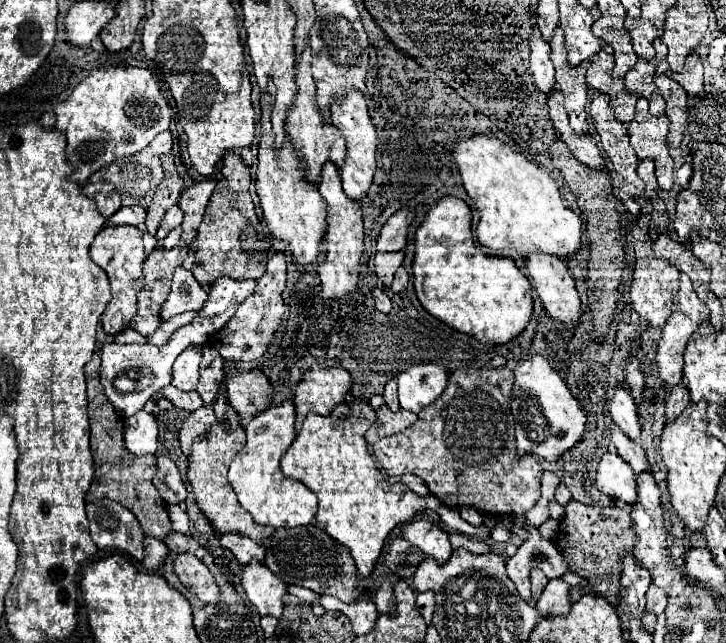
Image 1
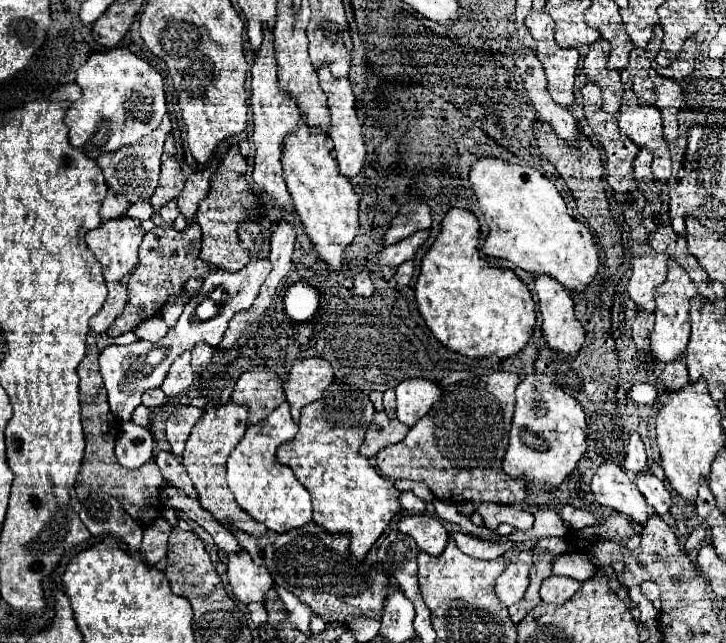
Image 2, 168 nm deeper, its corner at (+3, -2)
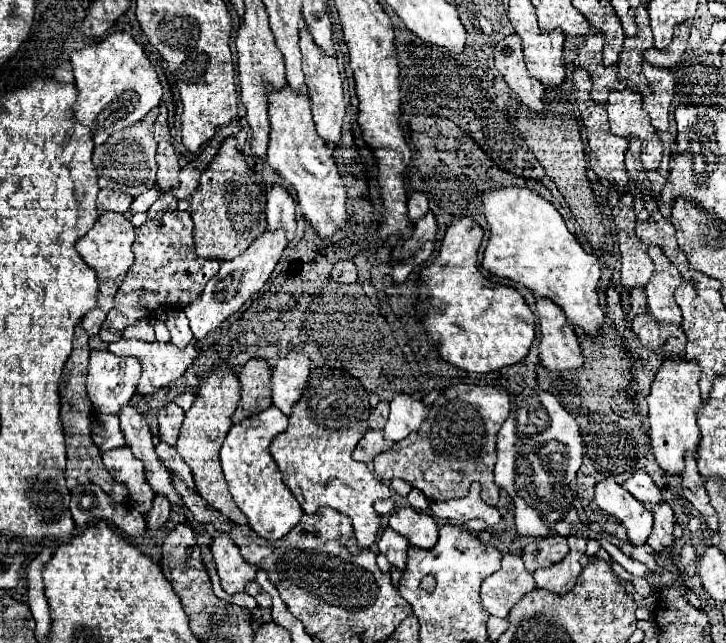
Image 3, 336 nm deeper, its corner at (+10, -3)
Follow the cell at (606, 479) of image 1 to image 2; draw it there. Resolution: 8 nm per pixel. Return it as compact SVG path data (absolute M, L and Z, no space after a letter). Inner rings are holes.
M604 461L592 477L592 493L600 505L622 511L636 523L648 519L648 505L636 483L612 461Z

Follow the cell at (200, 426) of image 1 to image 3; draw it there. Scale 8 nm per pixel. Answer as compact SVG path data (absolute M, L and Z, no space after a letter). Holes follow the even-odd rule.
M167 404L165 408L159 410L159 438L171 446L175 446L177 436L179 436L179 428L183 424L183 408L179 408L177 404Z

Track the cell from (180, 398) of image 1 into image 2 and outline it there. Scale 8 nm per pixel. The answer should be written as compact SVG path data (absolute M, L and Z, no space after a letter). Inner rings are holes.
M152 389L152 391L146 391L146 393L142 395L142 405L148 407L148 409L162 407L162 405L166 405L166 401L168 401L168 397L166 397L160 389Z

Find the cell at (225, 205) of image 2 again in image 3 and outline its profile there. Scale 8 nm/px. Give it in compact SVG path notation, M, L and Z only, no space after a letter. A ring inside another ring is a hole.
M233 136L225 138L217 156L201 174L199 186L191 196L191 218L195 222L195 252L201 258L231 260L267 230L265 222L265 184L257 182L255 170L237 150Z

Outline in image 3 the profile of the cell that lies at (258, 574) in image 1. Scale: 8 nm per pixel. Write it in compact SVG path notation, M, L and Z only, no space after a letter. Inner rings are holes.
M219 534L217 538L213 538L211 554L217 564L221 586L227 594L243 592L245 584L255 578L257 568L243 560L237 544L227 534Z

